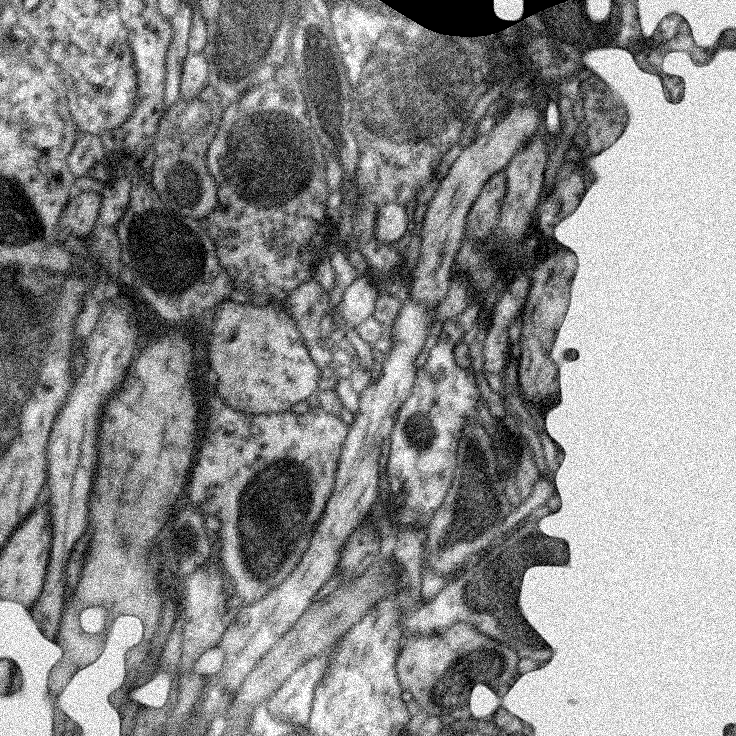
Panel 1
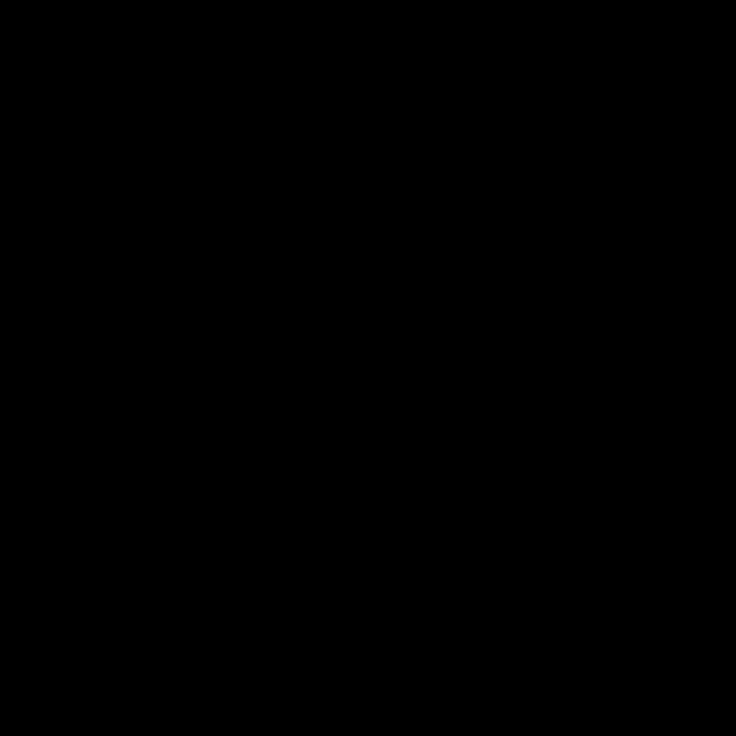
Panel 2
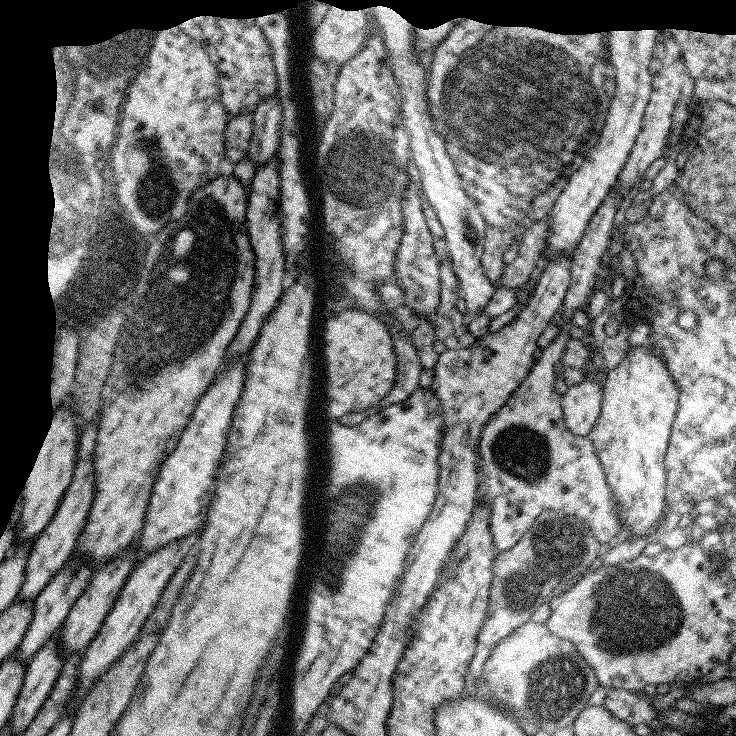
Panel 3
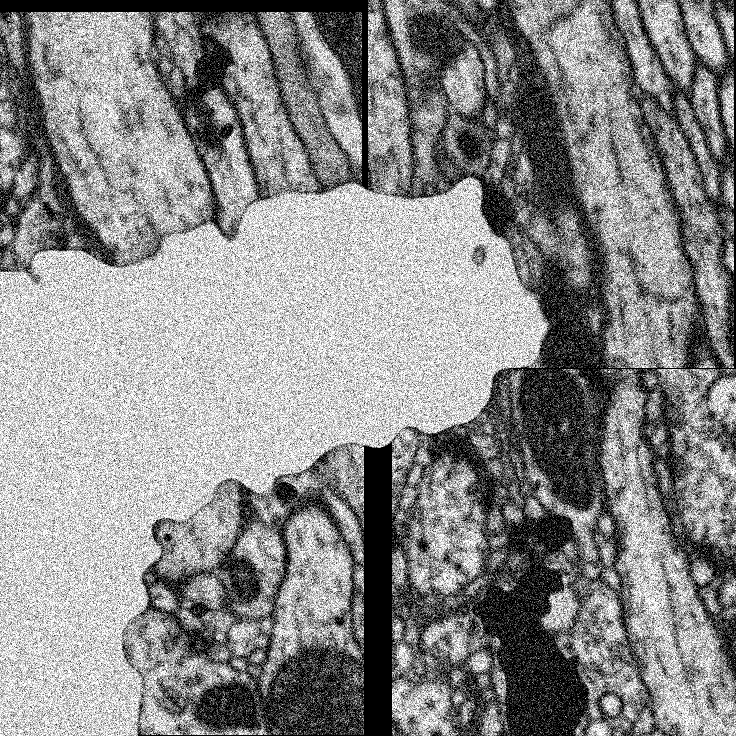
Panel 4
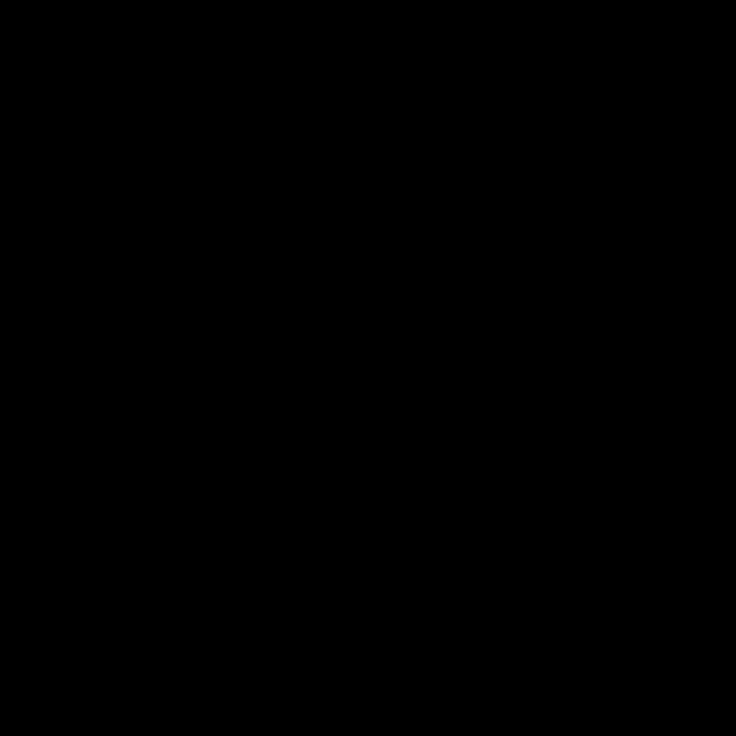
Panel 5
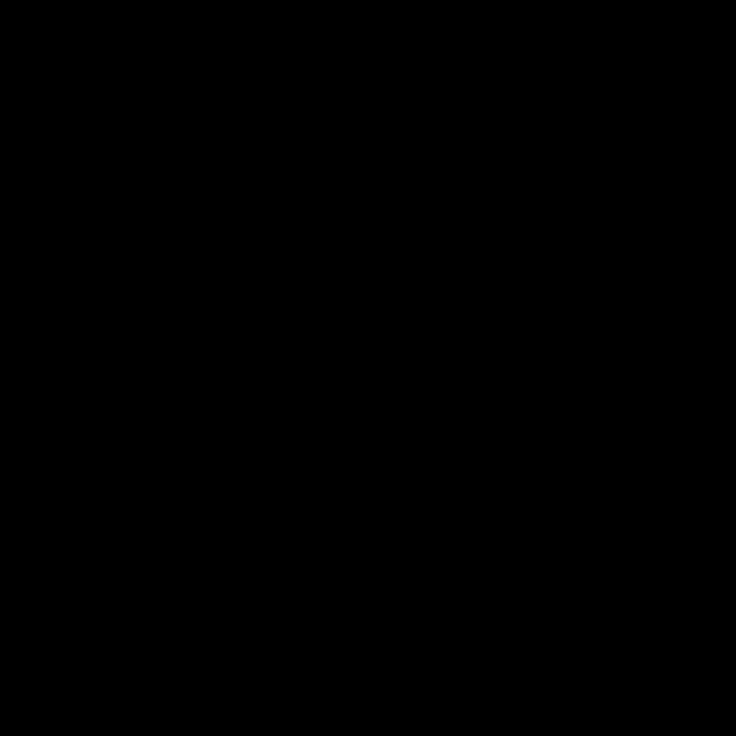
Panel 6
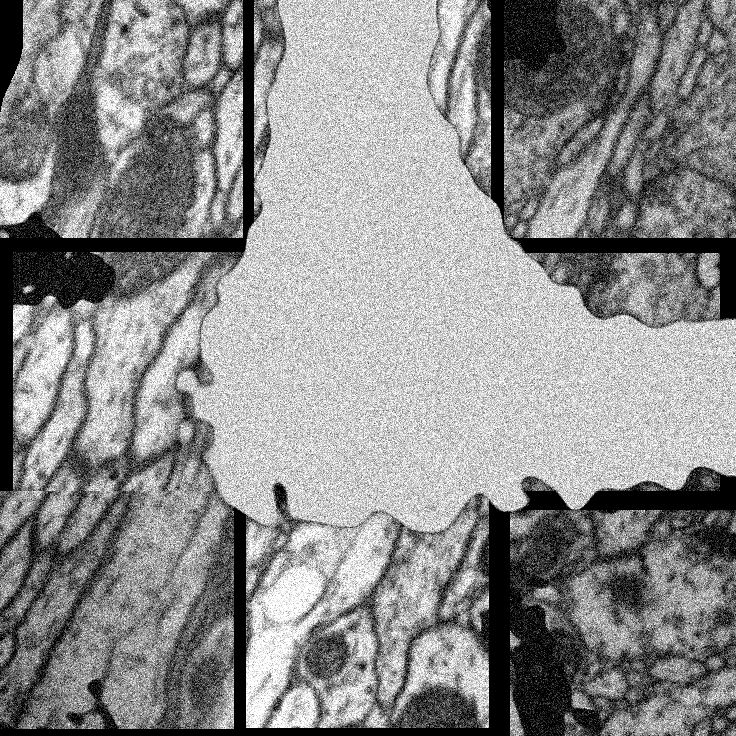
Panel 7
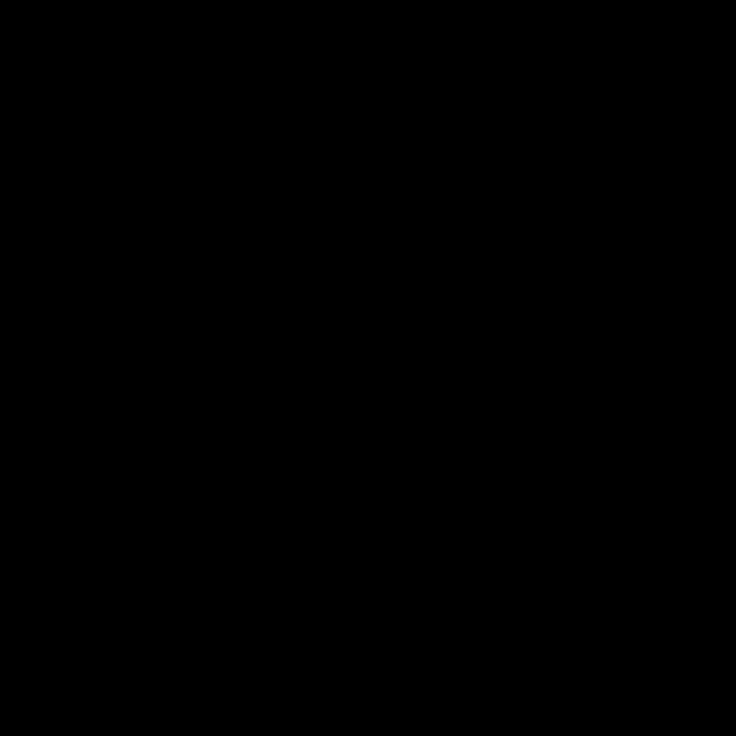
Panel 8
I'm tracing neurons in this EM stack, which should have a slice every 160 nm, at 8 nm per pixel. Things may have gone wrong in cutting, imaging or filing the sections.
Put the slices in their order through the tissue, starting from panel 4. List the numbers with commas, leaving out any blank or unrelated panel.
4, 7, 3, 1

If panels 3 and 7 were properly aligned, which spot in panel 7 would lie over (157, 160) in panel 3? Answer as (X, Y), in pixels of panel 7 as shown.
(125, 92)

